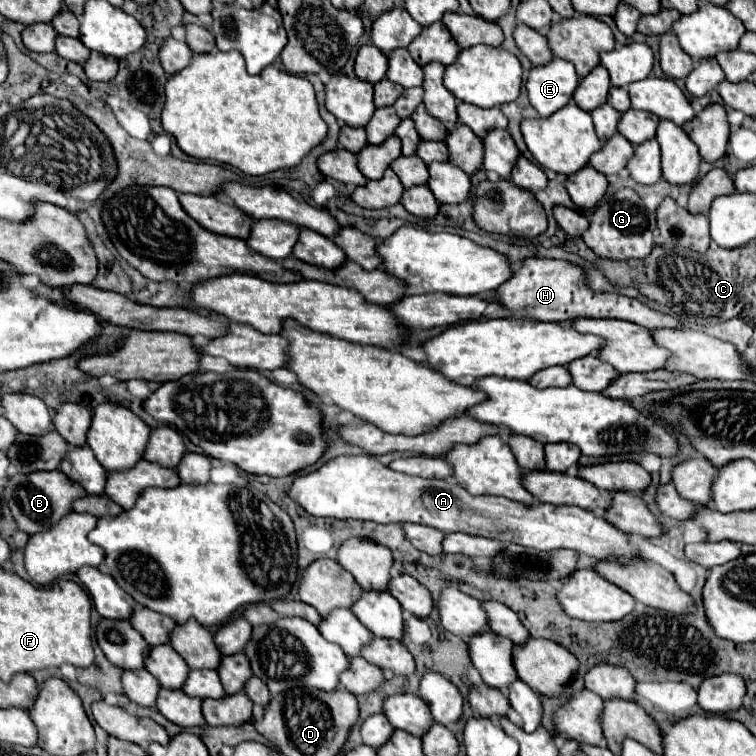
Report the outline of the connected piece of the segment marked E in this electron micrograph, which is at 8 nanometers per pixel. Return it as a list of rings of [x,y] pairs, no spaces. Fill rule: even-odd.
[[[555,56],[553,62],[531,68],[525,88],[531,106],[541,118],[547,118],[571,102],[577,82],[573,64]]]

